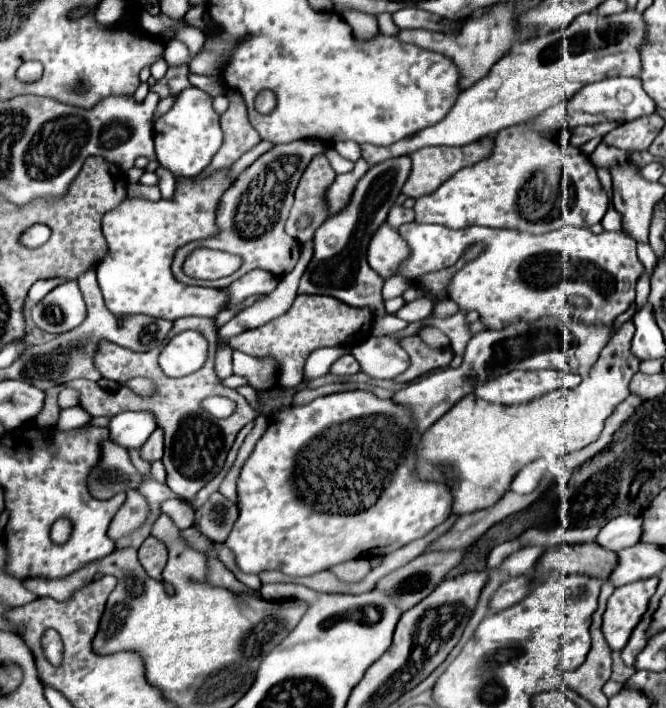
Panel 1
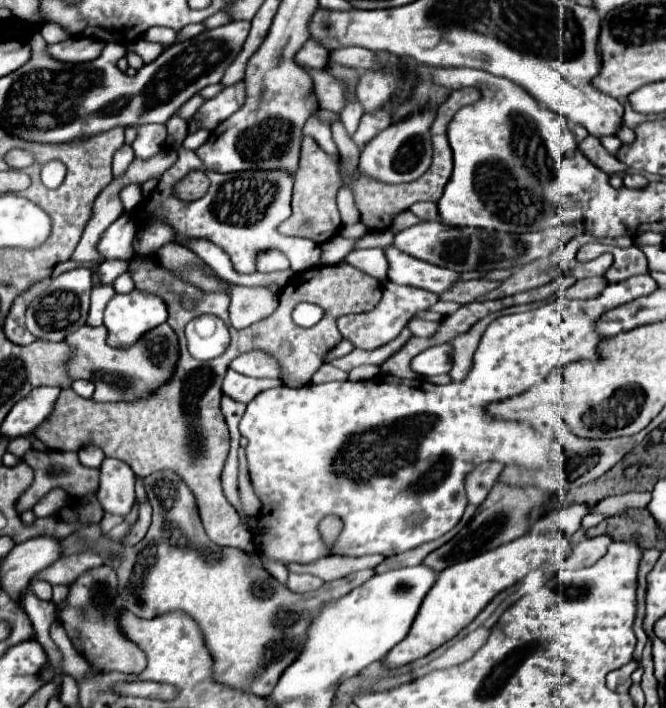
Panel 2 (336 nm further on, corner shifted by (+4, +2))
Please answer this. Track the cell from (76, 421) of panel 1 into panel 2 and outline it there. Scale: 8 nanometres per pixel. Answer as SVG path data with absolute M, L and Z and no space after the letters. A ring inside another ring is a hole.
M18 437L10 441L7 451L21 458L31 447L31 442L28 439Z

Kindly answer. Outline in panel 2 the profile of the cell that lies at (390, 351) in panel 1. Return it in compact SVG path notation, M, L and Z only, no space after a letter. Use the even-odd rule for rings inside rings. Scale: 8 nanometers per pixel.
M448 344L432 346L420 352L412 360L412 370L420 376L438 376L438 374L448 374L452 368L452 350Z

